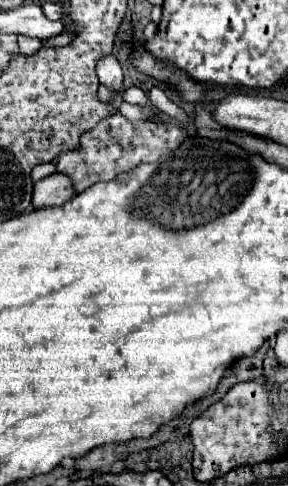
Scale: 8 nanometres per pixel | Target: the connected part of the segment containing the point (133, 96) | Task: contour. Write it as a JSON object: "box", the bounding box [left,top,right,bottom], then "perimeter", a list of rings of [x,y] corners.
{"box":[122,86,148,106],"perimeter":[[[136,86],[126,88],[124,94],[122,94],[122,100],[128,102],[128,104],[140,104],[140,106],[146,106],[146,102],[148,102],[146,94],[140,88],[136,88]]]}

